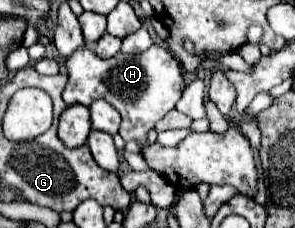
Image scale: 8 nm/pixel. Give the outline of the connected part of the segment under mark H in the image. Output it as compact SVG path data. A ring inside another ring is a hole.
M152 44L142 54L116 54L108 60L96 56L94 50L88 46L80 46L66 58L66 74L68 84L64 88L64 102L66 104L84 104L90 106L96 98L106 98L120 116L120 134L128 140L144 140L146 132L164 118L170 110L174 110L176 102L184 90L184 76L176 56L162 46Z

